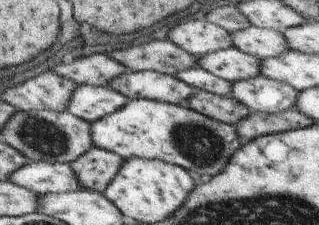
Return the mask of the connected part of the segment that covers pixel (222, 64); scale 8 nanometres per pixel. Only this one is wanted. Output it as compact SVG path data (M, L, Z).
M235 47L215 51L198 59L197 67L229 82L255 78L260 75L263 62L259 57L254 57Z

